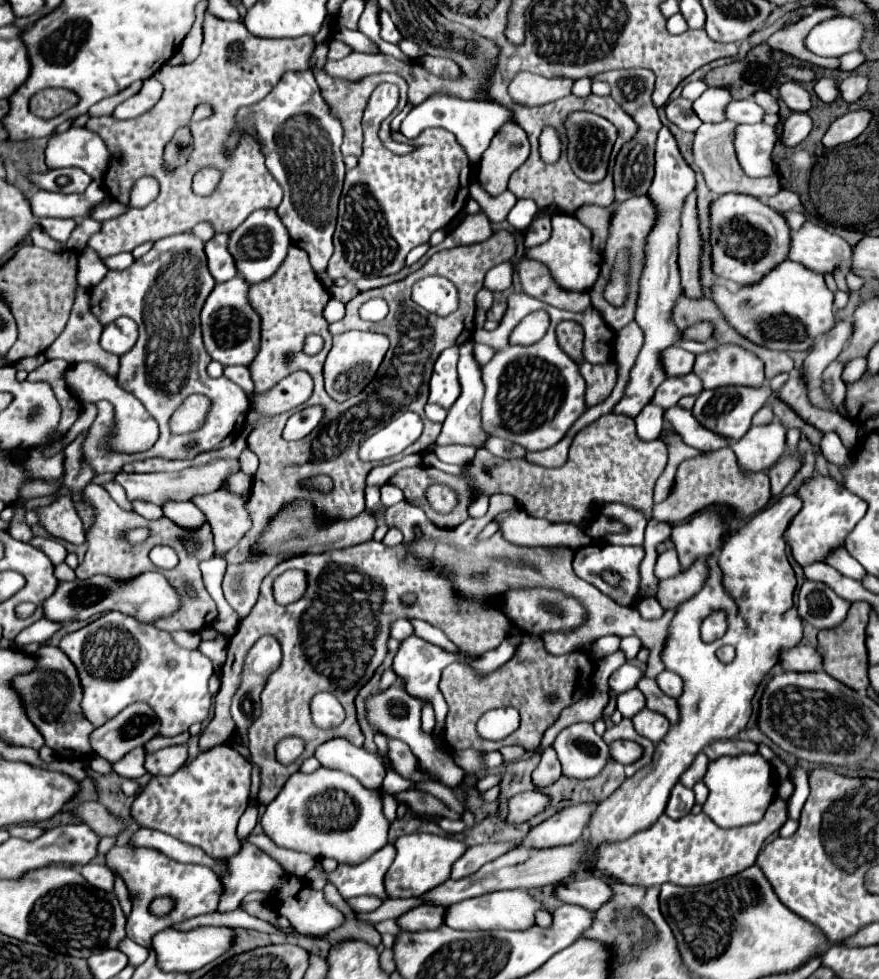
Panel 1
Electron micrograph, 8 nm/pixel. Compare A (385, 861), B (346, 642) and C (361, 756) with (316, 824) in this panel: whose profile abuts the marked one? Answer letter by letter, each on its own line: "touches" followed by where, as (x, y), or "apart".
A: touches (364, 860)
B: touches (282, 787)
C: touches (350, 775)

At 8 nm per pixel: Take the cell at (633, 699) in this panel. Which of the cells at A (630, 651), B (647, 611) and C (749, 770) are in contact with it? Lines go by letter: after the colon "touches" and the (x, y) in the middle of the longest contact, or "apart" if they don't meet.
A: apart
B: apart
C: apart

